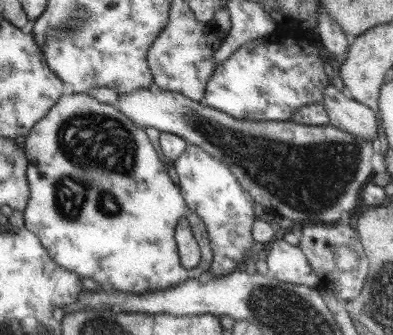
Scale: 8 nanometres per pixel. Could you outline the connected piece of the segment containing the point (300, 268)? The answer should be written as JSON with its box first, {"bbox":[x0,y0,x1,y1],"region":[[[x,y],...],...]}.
{"bbox":[264,239,319,287],"region":[[[275,239],[264,251],[264,260],[269,269],[269,275],[287,283],[307,287],[319,285],[319,277],[313,272],[303,250],[282,239]]]}

